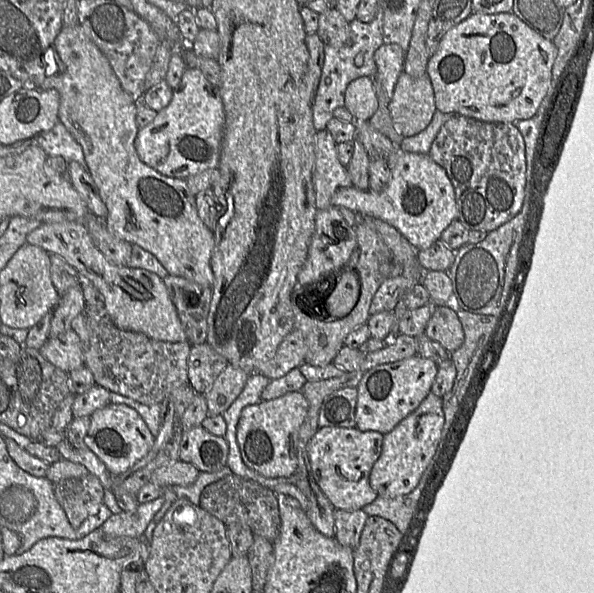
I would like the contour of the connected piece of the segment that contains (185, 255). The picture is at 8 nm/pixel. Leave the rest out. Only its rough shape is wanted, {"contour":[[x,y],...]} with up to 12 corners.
{"contour":[[79,23],[53,42],[59,122],[118,238],[211,288],[186,179],[140,159],[138,102]]}

